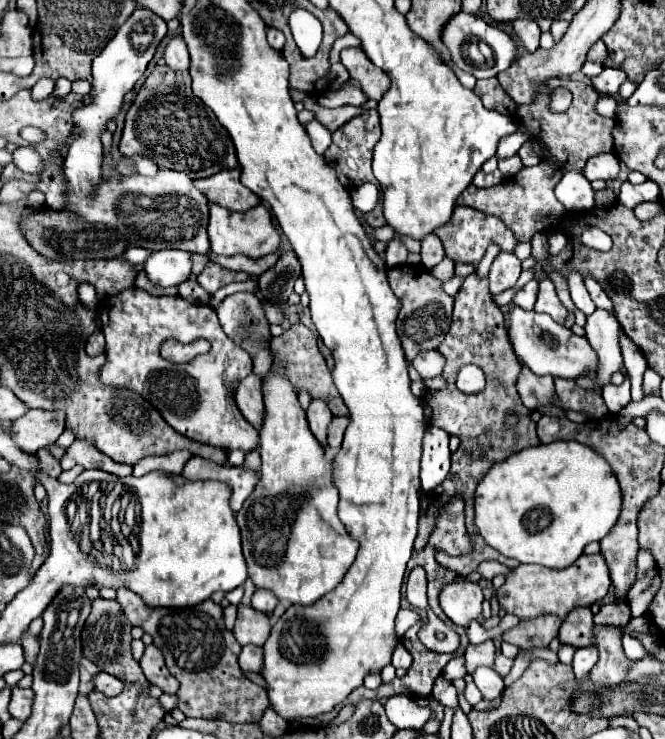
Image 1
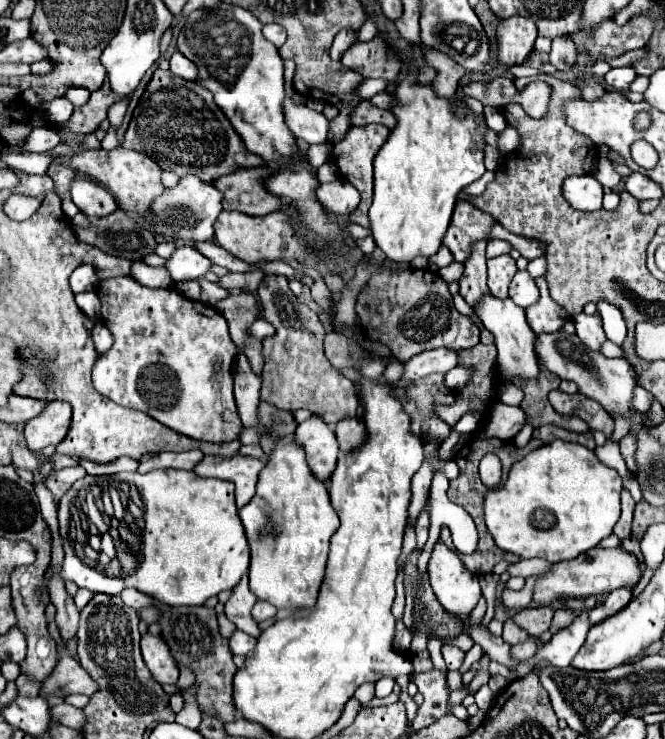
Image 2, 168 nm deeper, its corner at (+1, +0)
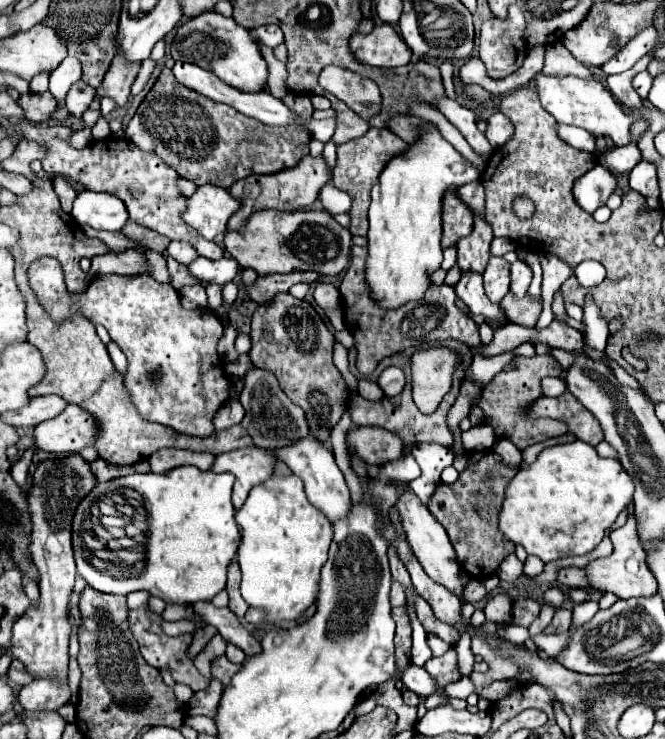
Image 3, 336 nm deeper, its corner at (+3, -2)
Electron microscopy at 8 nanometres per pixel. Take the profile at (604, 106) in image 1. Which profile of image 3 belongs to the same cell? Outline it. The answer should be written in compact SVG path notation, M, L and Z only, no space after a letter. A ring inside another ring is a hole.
M561 43L547 45L543 73L559 75L559 77L575 75L575 77L583 77L583 79L593 79L593 73L589 71L589 67L585 67L583 63L577 63L577 59L573 59L571 53Z

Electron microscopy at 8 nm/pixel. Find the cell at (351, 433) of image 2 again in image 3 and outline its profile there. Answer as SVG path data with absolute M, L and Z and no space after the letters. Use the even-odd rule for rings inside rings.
M353 427L349 429L349 443L355 447L367 465L379 465L401 459L405 445L397 435L379 427Z

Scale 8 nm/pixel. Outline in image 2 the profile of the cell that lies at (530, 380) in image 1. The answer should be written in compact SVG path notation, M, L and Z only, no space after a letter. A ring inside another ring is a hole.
M493 295L483 297L483 301L475 307L475 313L479 315L481 323L485 325L485 329L489 329L495 337L495 345L499 351L497 363L503 369L503 375L507 379L519 377L519 379L533 379L539 377L539 365L537 365L537 355L535 355L535 333L531 331L531 327L525 321L525 311L523 307L515 305L509 297L503 299L495 299Z

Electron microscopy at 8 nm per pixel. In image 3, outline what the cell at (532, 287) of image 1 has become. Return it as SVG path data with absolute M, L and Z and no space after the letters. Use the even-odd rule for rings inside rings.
M519 259L515 263L511 263L511 291L513 291L513 295L523 297L529 289L529 283L531 283L531 271L529 271L527 263L523 263Z

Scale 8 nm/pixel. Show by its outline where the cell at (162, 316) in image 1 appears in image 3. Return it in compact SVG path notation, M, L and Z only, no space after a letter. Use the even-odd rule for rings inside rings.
M41 257L41 259L33 261L27 271L27 277L29 277L29 285L31 285L33 293L37 295L43 309L51 315L51 319L57 325L63 323L63 317L67 317L69 309L71 309L71 313L81 313L91 323L99 323L109 331L111 339L127 355L129 369L123 375L125 387L127 387L133 403L137 405L139 413L147 421L155 421L155 423L167 425L175 431L181 431L187 435L197 435L197 437L209 437L215 433L211 419L213 419L215 411L229 399L231 381L227 379L227 375L201 375L203 357L215 355L215 345L223 333L221 319L211 309L193 309L193 311L185 309L181 305L179 293L169 283L155 281L149 273L141 273L141 275L109 273L103 277L95 277L89 283L89 287L79 295L71 295L65 289L61 267L59 267L57 259L53 259L53 257Z

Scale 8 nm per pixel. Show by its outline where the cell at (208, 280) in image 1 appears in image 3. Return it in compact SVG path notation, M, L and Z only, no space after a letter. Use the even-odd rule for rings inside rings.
M293 271L287 275L265 275L265 277L259 277L253 287L247 287L247 291L255 303L263 305L263 303L269 303L277 293L289 291L295 283L317 283L319 279L321 279L321 275L317 275L315 271Z

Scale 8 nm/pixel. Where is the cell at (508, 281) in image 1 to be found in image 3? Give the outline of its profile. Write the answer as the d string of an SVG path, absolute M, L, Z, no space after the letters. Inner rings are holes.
M491 257L483 273L485 293L493 303L499 303L509 293L509 263L501 257Z

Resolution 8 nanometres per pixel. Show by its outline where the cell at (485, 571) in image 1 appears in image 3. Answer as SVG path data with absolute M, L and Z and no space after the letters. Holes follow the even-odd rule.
M567 567L559 571L557 581L561 583L561 587L589 587L589 579L585 579L585 569L579 567Z

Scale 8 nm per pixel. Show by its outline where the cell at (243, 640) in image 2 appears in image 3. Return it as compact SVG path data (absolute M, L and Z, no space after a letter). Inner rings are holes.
M199 601L193 605L193 609L209 625L213 625L227 643L241 647L247 653L247 657L261 653L261 643L241 625L241 621L227 607L213 607L211 601Z

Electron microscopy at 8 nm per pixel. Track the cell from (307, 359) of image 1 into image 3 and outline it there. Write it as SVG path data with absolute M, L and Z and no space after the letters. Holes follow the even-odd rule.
M279 293L267 305L259 305L251 319L251 361L257 367L265 367L275 373L289 399L305 409L311 435L329 449L329 431L339 423L349 399L345 381L333 365L333 345L333 333L311 303L295 299L289 293Z

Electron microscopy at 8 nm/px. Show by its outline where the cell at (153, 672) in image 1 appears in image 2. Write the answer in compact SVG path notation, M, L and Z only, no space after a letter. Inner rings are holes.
M149 633L143 635L141 637L141 655L143 655L143 661L149 667L153 679L159 685L177 683L179 669L175 667L175 661L169 653L169 647L163 643L161 637L153 637Z

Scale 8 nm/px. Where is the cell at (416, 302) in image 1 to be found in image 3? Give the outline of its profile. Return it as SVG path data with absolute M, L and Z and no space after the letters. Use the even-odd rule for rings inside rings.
M355 245L351 255L351 265L339 287L343 299L343 311L345 311L345 327L355 337L357 369L361 375L369 377L383 357L395 355L407 347L423 347L437 339L459 339L469 347L481 345L479 327L467 313L463 313L455 305L457 295L451 285L431 285L425 297L419 301L411 301L391 311L381 309L371 299L369 289L365 287L365 259L367 259L367 249Z

